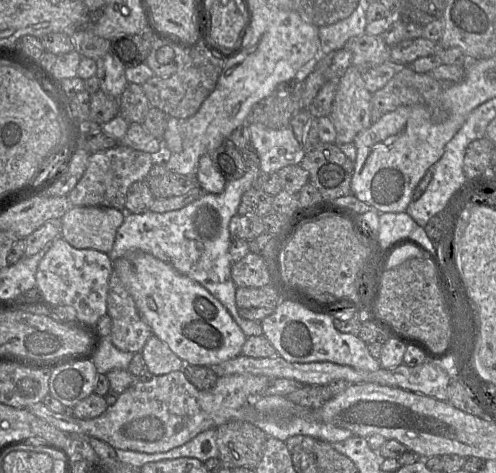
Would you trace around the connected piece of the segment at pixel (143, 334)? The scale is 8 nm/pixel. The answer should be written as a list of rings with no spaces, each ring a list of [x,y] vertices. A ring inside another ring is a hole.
[[[114,270],[109,280],[107,306],[112,319],[113,344],[124,352],[141,352],[153,333]]]

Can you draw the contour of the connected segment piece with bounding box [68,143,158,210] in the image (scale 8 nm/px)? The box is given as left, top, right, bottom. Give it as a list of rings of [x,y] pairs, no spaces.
[[[125,145],[92,153],[88,166],[77,185],[68,197],[73,206],[110,207],[125,210],[126,195],[129,187],[136,181],[145,180],[158,156],[135,150]]]

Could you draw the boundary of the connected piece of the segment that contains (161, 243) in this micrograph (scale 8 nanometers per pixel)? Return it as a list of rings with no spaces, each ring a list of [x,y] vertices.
[[[247,168],[241,178],[228,181],[221,193],[205,193],[179,210],[162,213],[150,210],[140,214],[126,213],[117,230],[113,248],[108,253],[110,259],[114,261],[126,253],[133,252],[151,254],[206,288],[224,305],[247,337],[262,335],[261,323],[243,318],[238,311],[237,286],[232,279],[233,262],[229,254],[232,242],[230,220],[238,214],[242,196],[253,186],[259,171],[260,168]]]

